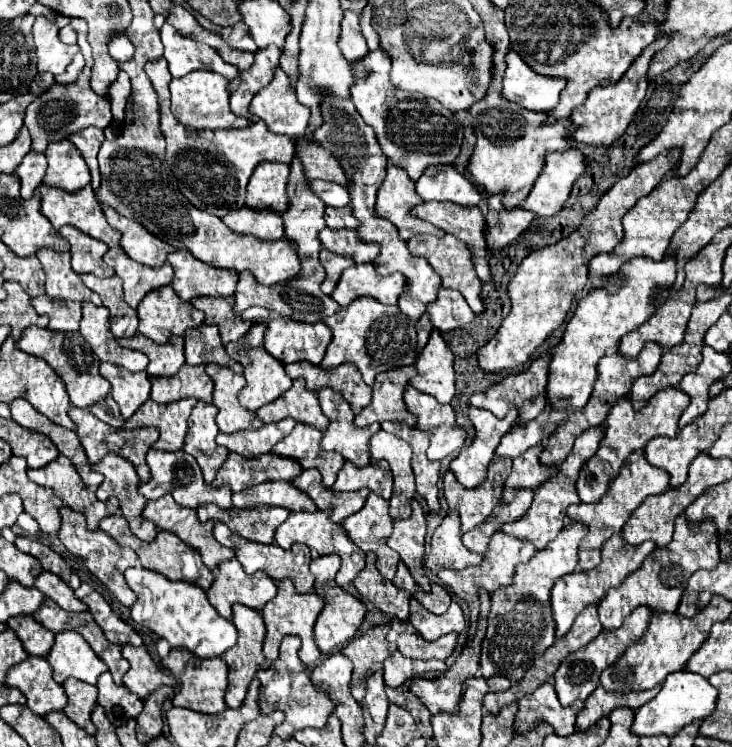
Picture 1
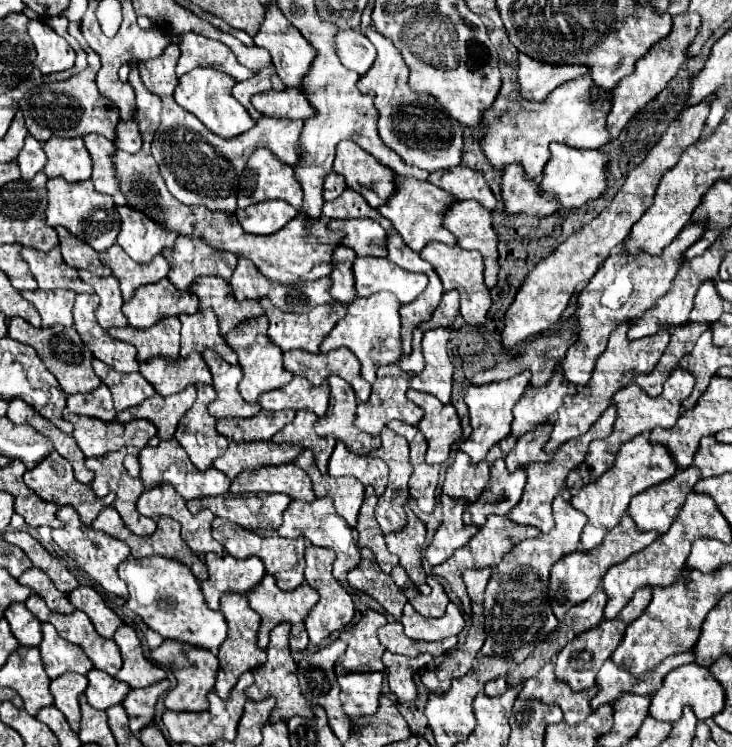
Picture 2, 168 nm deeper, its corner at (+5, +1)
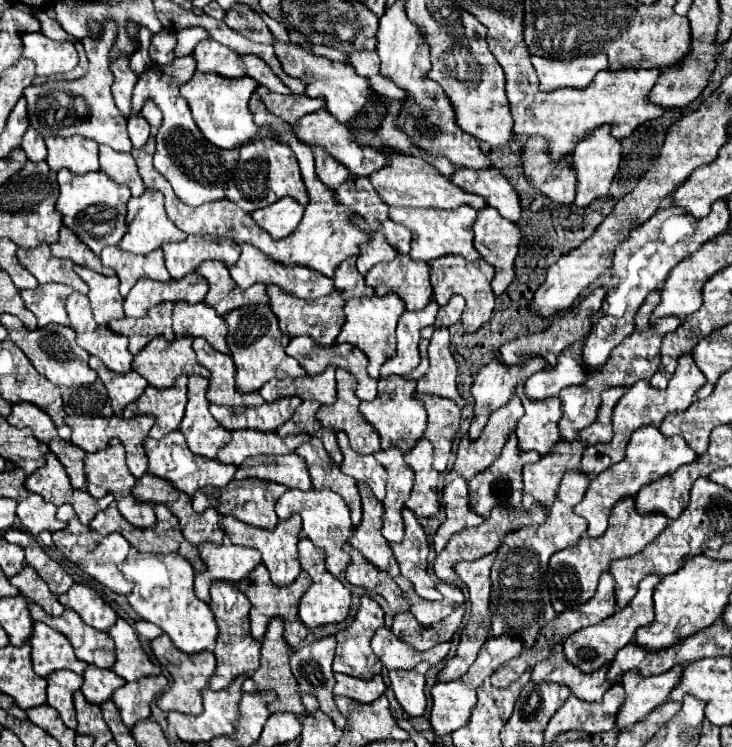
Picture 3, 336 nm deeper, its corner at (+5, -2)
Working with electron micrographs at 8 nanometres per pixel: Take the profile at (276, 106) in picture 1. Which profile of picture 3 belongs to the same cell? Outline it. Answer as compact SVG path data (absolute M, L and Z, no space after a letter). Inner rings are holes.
M267 93L265 97L261 97L261 101L275 117L287 123L295 123L301 115L315 113L325 105L323 99L311 99L307 95L277 95L277 93Z

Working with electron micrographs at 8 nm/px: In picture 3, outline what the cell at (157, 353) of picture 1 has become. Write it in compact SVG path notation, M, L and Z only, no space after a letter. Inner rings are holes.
M161 303L153 307L147 317L143 319L119 319L111 321L109 329L129 337L129 351L131 355L137 355L151 339L155 337L165 337L167 341L173 341L173 303Z

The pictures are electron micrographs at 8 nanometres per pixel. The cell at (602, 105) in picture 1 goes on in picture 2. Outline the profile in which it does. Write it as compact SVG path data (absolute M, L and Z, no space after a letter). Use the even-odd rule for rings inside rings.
M683 12L675 16L675 32L671 32L671 36L667 36L667 40L663 40L663 44L655 44L655 48L651 48L651 52L647 56L643 56L643 60L639 60L635 72L627 78L623 78L617 88L613 90L613 106L611 112L607 116L607 128L611 132L611 138L617 138L619 132L625 128L625 124L645 106L649 104L653 98L657 98L657 94L661 90L667 88L667 84L671 82L671 78L679 72L679 68L683 66L685 60L689 60L689 52L687 48L693 44L697 32L701 28L701 16L695 12Z

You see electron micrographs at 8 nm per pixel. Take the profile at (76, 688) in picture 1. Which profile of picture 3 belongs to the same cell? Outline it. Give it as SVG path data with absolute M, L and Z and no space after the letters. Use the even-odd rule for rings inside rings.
M55 671L47 677L47 705L59 711L63 723L69 729L77 727L75 707L73 707L73 693L79 691L83 679L71 671Z

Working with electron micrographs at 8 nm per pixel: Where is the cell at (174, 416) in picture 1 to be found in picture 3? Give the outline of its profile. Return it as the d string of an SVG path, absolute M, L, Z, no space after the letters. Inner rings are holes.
M179 377L169 389L147 387L147 391L131 405L125 407L123 417L131 419L135 415L151 415L155 417L155 427L149 437L160 439L163 435L175 431L185 415L187 405L187 377Z

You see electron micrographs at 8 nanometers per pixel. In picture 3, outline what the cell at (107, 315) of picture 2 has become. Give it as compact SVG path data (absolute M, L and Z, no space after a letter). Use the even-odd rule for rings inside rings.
M75 265L75 273L89 285L89 299L95 321L99 325L107 325L111 319L123 319L123 297L119 295L119 279L105 277L81 265Z

